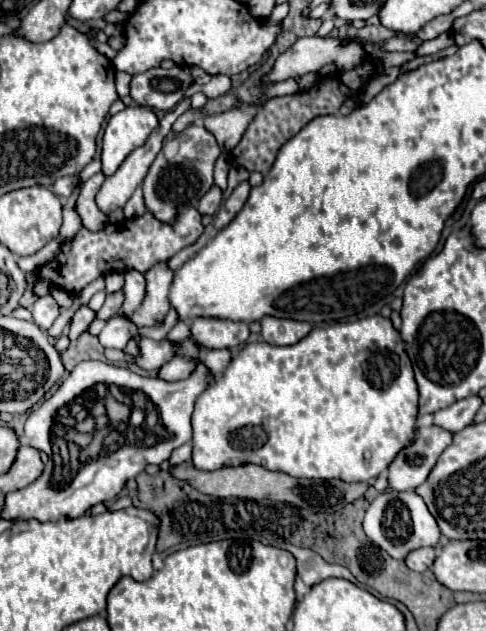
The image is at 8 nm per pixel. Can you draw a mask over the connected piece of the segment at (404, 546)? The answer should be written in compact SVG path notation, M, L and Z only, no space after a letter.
M390 490L380 494L366 510L364 532L376 546L380 546L396 560L404 560L412 550L418 550L424 546L438 546L438 540L440 540L440 528L436 520L416 492Z

